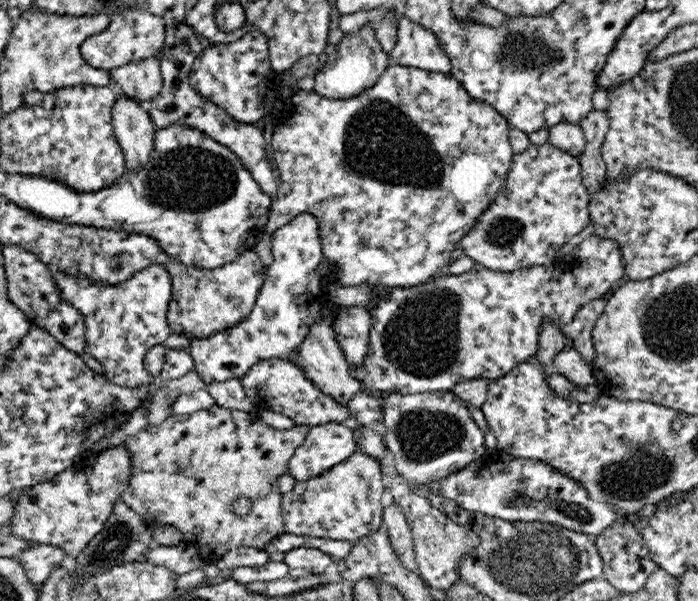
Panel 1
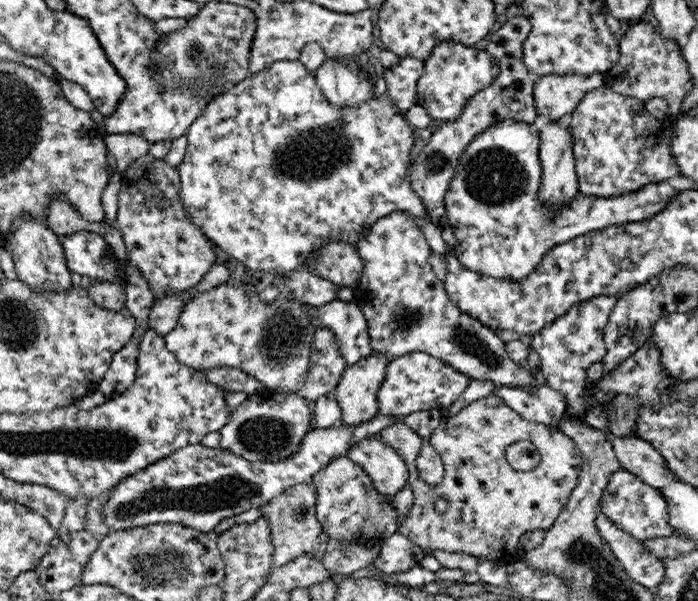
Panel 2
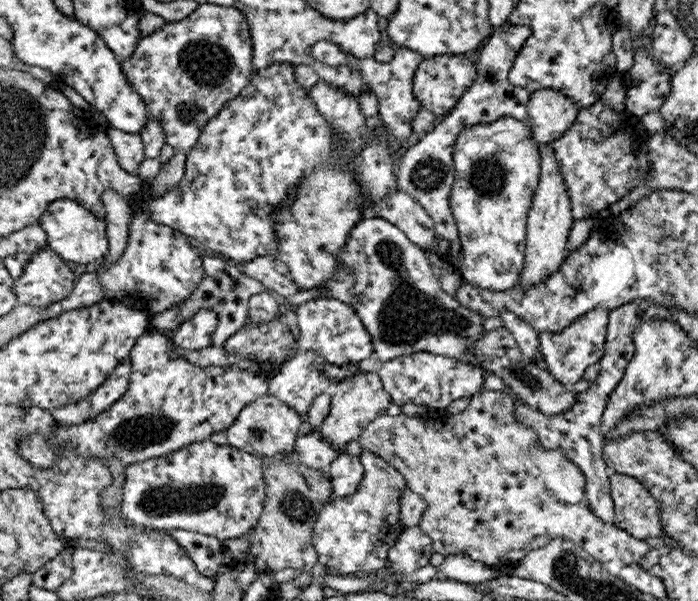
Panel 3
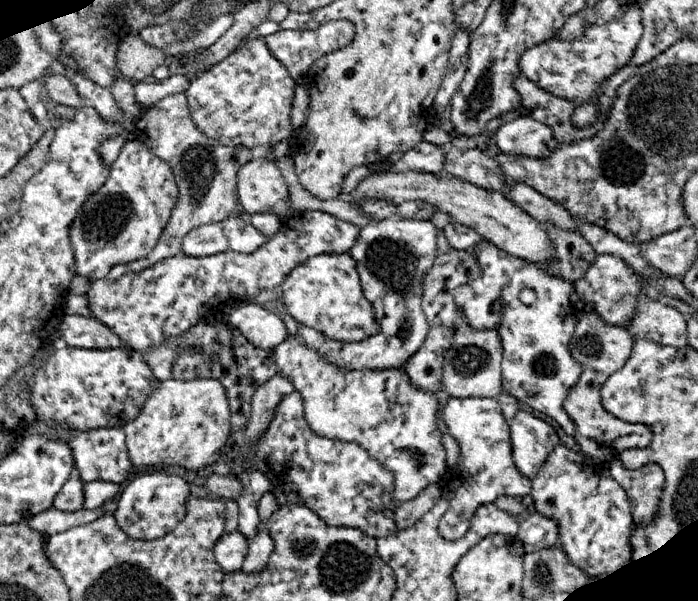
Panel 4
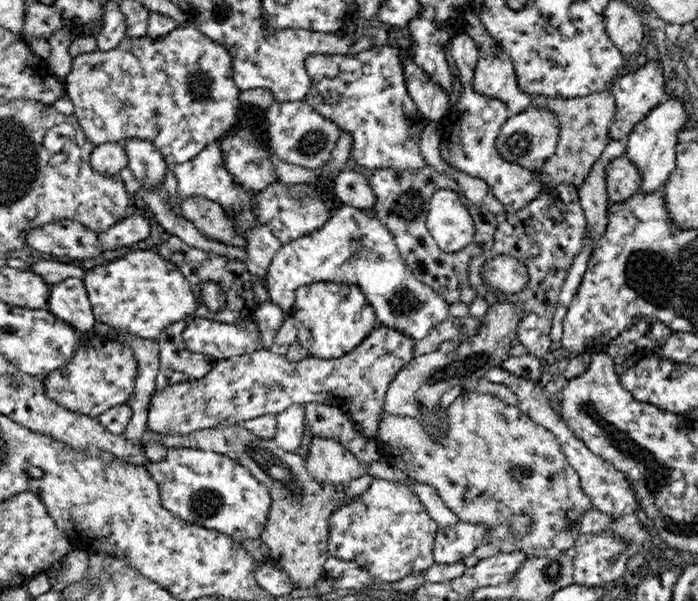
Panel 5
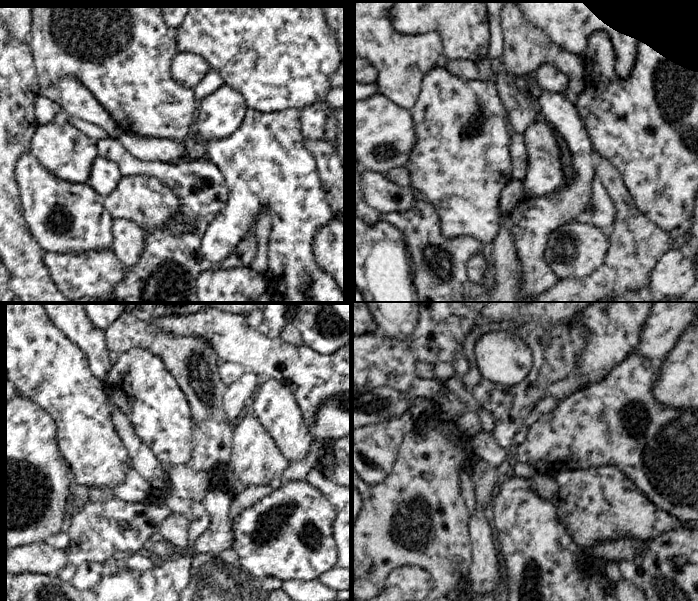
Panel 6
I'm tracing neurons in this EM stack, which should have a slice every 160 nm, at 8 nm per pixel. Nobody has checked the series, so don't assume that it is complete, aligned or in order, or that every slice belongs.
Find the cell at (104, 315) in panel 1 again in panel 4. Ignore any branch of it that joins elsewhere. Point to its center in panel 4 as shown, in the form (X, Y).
(524, 134)

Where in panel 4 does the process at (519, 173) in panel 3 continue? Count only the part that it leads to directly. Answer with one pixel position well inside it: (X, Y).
(539, 367)

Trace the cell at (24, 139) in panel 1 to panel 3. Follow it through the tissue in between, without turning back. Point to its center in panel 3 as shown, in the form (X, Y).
(604, 155)

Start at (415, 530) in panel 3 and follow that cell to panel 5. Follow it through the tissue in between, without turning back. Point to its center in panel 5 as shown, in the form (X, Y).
(453, 545)

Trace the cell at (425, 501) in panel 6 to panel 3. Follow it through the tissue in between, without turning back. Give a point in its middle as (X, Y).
(489, 488)

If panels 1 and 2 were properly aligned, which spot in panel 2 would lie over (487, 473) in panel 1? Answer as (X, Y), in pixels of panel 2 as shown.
(210, 473)

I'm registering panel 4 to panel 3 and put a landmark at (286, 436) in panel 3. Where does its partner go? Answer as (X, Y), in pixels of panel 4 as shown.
(225, 216)

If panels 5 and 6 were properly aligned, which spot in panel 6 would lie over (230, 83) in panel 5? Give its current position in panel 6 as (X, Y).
(337, 60)

